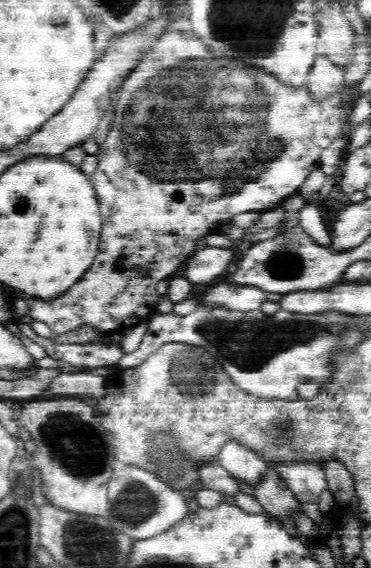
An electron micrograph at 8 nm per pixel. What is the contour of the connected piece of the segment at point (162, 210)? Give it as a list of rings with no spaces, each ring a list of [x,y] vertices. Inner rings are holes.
[[[173,26],[170,29],[172,32],[164,34],[164,40],[144,56],[112,96],[114,122],[101,144],[97,169],[91,175],[101,218],[95,263],[64,300],[56,300],[56,304],[44,304],[44,300],[36,304],[36,300],[28,300],[28,314],[33,320],[45,322],[56,335],[80,326],[109,334],[148,321],[160,298],[156,284],[176,276],[178,267],[192,257],[188,254],[200,238],[221,232],[236,214],[273,210],[277,202],[295,196],[307,174],[320,169],[322,150],[348,125],[346,115],[351,99],[348,92],[314,100],[307,85],[298,85],[292,90],[256,68],[210,52],[202,38],[198,40],[192,34],[192,27],[188,32]],[[139,266],[146,275],[138,273]]]

